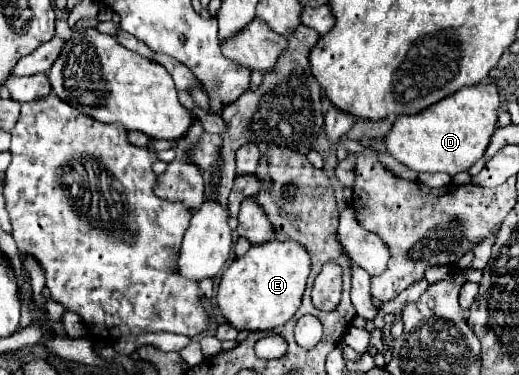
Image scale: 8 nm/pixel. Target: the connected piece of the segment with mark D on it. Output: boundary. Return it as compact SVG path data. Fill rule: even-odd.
M485 82L461 88L417 116L397 116L385 138L387 152L415 172L445 172L449 176L467 172L491 142L499 106L501 100L495 84Z

